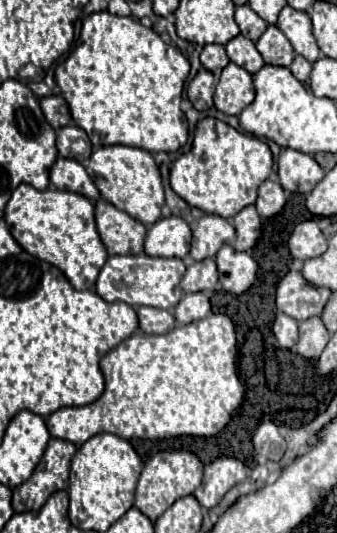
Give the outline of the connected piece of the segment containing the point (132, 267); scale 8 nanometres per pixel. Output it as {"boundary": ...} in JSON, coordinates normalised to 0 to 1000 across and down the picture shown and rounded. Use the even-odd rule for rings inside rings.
{"boundary":[[[436,477],[329,480],[318,484],[312,499],[294,510],[282,544],[318,567],[359,563],[383,574],[454,574],[454,578],[501,582],[543,559],[531,529],[549,507],[555,503],[537,484],[454,484]]]}

